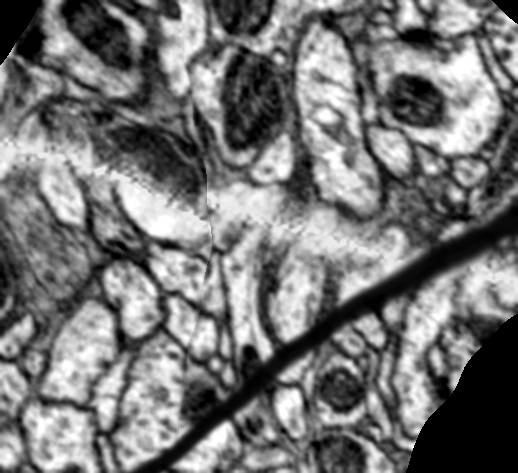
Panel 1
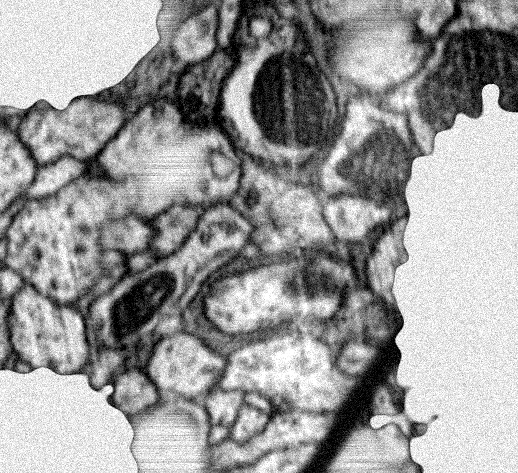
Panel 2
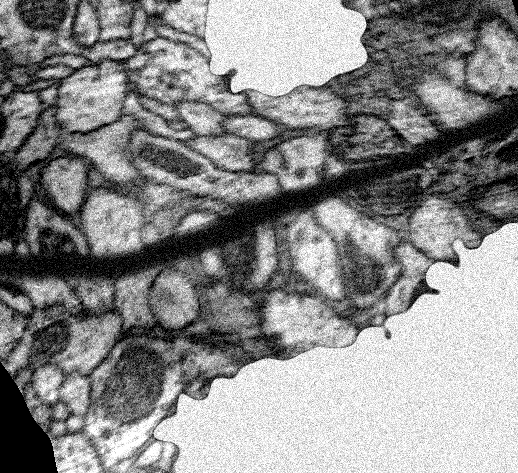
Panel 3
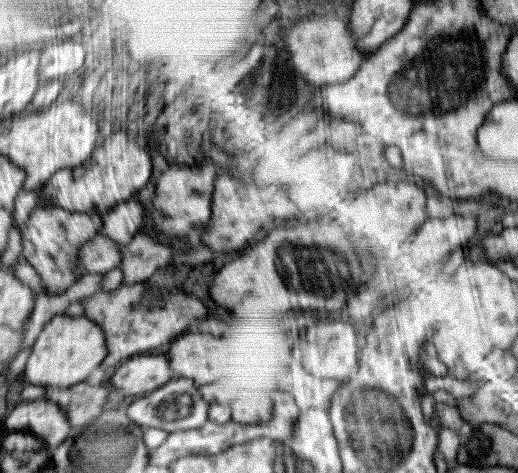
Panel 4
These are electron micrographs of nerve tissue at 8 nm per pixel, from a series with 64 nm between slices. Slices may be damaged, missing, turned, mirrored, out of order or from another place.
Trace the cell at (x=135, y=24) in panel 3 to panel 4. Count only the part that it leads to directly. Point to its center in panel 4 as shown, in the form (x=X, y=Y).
(x=26, y=273)

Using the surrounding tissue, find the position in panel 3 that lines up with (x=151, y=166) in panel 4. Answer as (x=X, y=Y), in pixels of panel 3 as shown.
(x=309, y=126)

